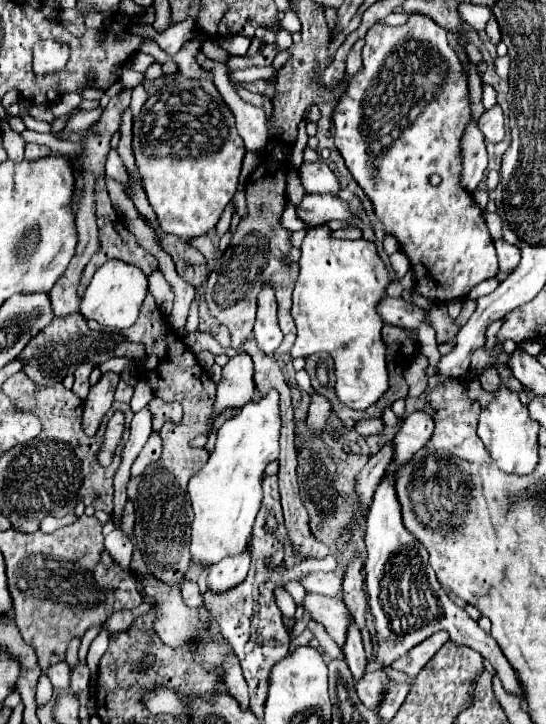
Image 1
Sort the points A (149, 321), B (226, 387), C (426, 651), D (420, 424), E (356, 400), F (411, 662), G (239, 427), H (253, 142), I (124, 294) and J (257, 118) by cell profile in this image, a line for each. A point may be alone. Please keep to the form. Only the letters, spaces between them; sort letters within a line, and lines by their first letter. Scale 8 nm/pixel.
A
B
C F
D
E
G
H J
I

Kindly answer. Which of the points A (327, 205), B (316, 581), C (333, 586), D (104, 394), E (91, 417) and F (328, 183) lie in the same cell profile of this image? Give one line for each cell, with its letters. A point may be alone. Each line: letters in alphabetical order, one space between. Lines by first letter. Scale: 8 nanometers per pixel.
A
B C
D E
F

